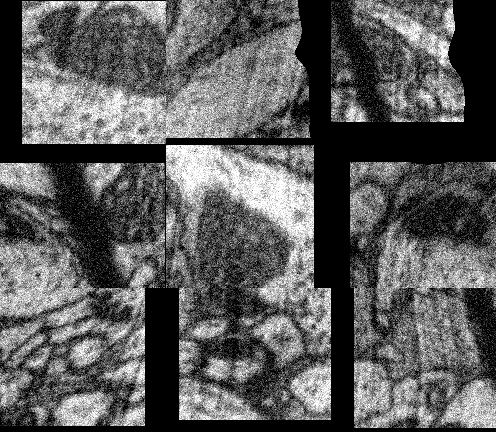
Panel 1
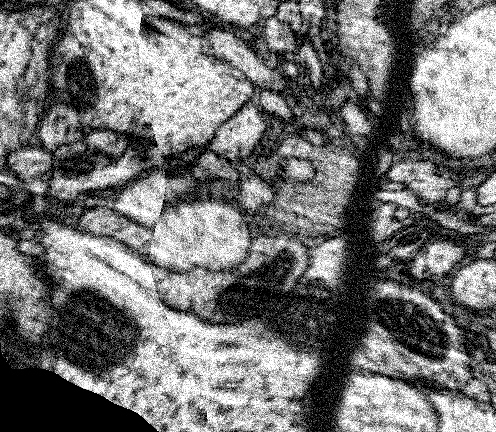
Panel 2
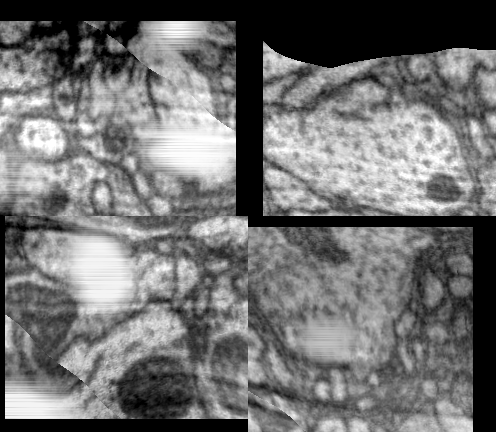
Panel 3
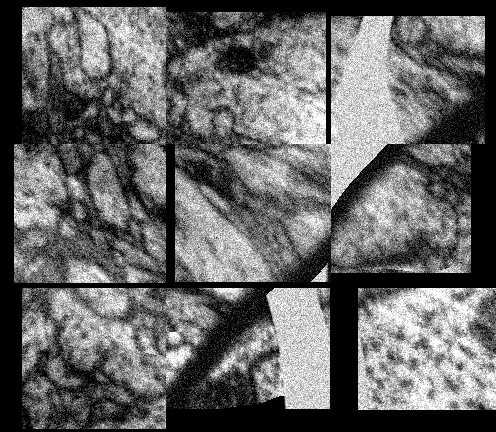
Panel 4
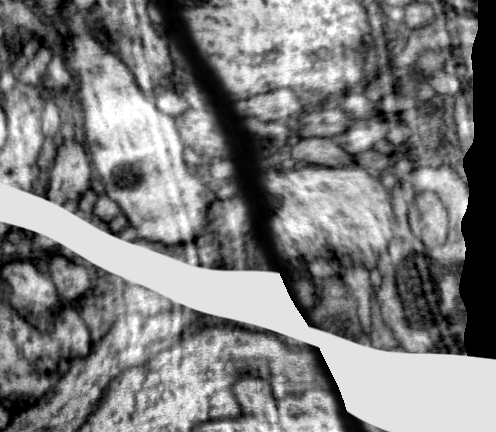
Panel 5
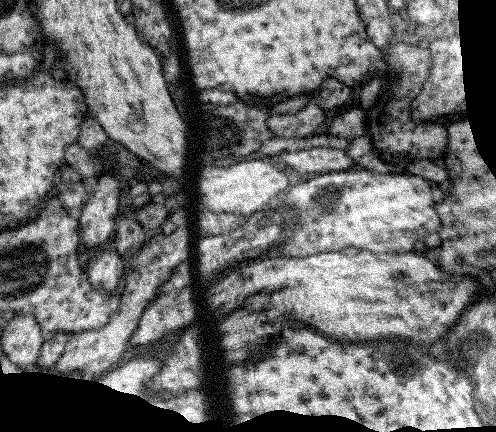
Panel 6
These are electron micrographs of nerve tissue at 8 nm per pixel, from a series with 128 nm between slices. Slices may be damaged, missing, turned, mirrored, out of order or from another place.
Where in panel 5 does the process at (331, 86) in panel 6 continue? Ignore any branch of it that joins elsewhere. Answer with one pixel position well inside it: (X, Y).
(274, 105)

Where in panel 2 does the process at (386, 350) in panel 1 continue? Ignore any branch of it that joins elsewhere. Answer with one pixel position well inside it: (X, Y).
(259, 189)

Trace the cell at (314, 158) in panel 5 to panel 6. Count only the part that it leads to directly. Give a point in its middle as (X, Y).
(306, 161)

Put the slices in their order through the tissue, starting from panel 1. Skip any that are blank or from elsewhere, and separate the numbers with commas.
1, 2, 3, 4, 5, 6

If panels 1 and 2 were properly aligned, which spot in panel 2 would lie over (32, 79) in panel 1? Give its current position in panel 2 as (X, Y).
(211, 343)

